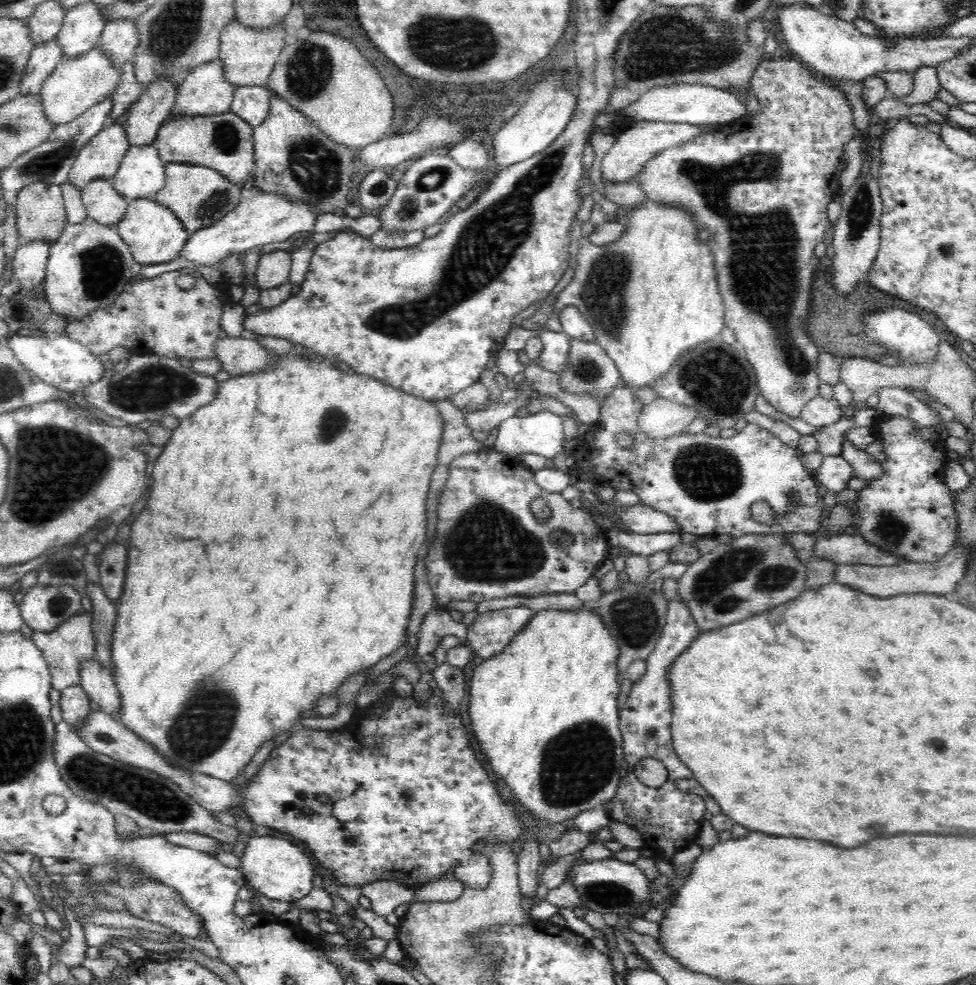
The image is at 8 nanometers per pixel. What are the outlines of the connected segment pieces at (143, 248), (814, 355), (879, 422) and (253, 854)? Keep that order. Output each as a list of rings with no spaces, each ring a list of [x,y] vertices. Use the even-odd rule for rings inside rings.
[[[153,197],[129,201],[126,214],[114,228],[121,240],[127,244],[133,260],[143,266],[174,260],[182,253],[190,236],[175,214],[165,206],[157,204]]]
[[[778,59],[772,60],[772,62],[760,62],[756,74],[751,79],[751,84],[752,90],[762,106],[758,116],[748,118],[744,115],[736,121],[716,127],[715,132],[701,134],[692,138],[691,141],[658,151],[644,162],[642,170],[634,178],[634,183],[649,200],[664,201],[668,205],[684,206],[684,209],[696,215],[696,222],[703,224],[704,229],[710,233],[708,243],[715,256],[717,284],[721,300],[726,308],[723,316],[725,326],[734,332],[738,344],[742,344],[742,348],[746,350],[745,356],[755,370],[757,388],[760,389],[760,394],[766,399],[766,402],[775,408],[776,412],[781,412],[786,417],[801,419],[800,414],[804,405],[812,397],[819,394],[818,386],[820,386],[817,371],[819,355],[817,344],[812,341],[804,326],[806,316],[810,314],[810,296],[814,296],[812,294],[812,280],[814,280],[814,270],[818,266],[818,257],[814,256],[814,248],[823,241],[824,232],[829,224],[828,214],[826,214],[828,204],[839,195],[840,172],[846,168],[846,162],[848,162],[848,158],[844,156],[844,146],[858,134],[858,130],[854,126],[852,110],[850,110],[850,104],[848,104],[846,94],[842,92],[842,89],[836,90],[834,85],[830,86],[826,82],[816,80],[810,74],[810,68],[804,68],[802,61]],[[738,264],[744,264],[744,266],[740,266],[740,268],[744,268],[744,272],[734,272],[738,268]]]
[[[880,414],[870,426],[876,440],[882,442],[884,451],[880,465],[884,474],[869,481],[866,490],[857,492],[858,500],[851,505],[860,519],[856,534],[874,543],[880,549],[901,556],[908,562],[934,563],[940,561],[957,542],[954,492],[944,483],[943,468],[950,458],[946,452],[947,441],[924,441],[915,436],[913,429],[920,424]]]
[[[254,834],[245,844],[243,855],[239,859],[238,869],[242,879],[246,880],[258,894],[262,894],[266,898],[294,903],[308,896],[308,892],[314,888],[312,883],[314,862],[312,862],[312,858],[299,846],[286,839]]]

